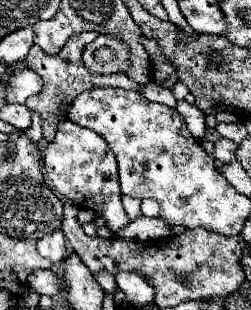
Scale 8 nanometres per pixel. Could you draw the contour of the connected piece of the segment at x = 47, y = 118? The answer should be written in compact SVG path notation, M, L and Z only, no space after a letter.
M88 31L88 33L78 33L76 37L72 37L66 47L58 53L58 55L46 55L40 47L32 47L30 53L26 55L24 63L30 65L32 71L36 71L40 75L40 79L44 79L44 89L40 93L36 93L36 97L30 97L26 101L26 107L30 111L38 111L42 117L42 125L44 125L44 137L48 141L54 139L54 133L58 129L58 123L62 119L66 119L68 107L74 101L76 95L88 91L88 89L96 89L96 87L122 87L122 89L134 89L140 91L140 85L136 85L134 81L130 81L124 73L114 73L114 75L98 75L98 73L88 73L88 69L84 67L82 61L82 49L86 45L86 41L94 41L96 33Z

